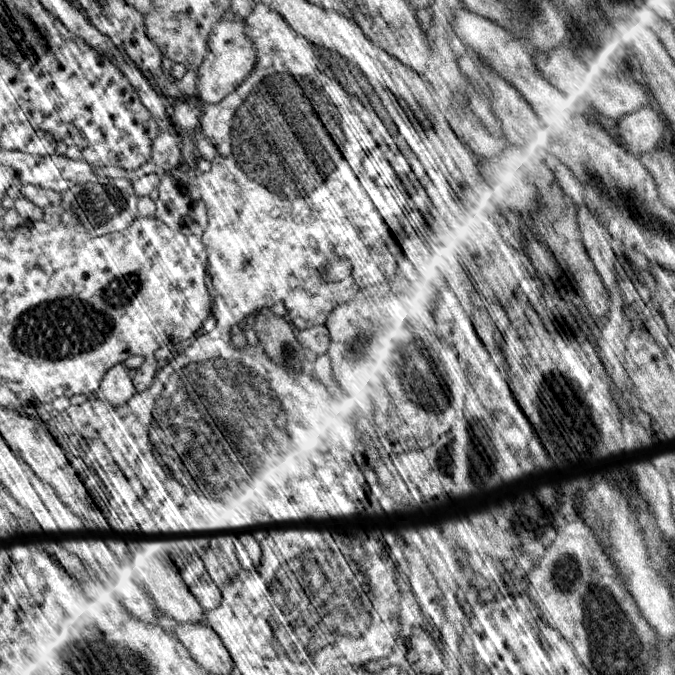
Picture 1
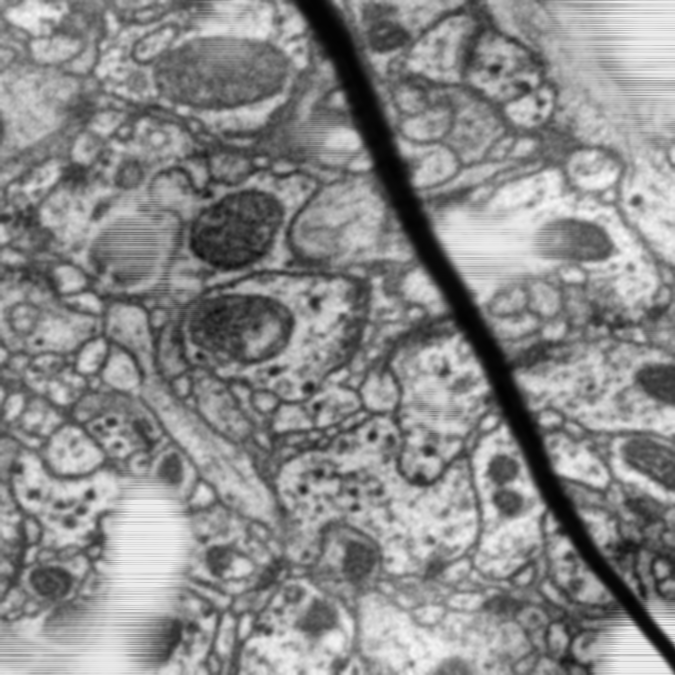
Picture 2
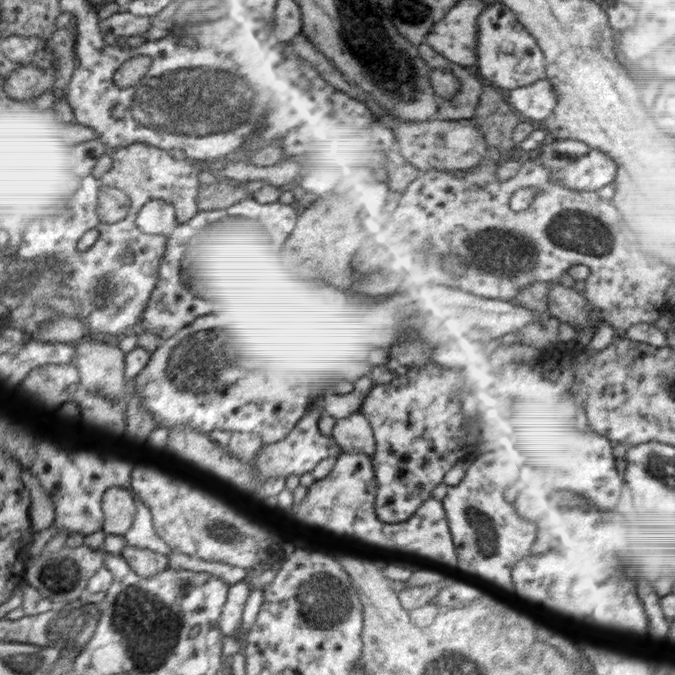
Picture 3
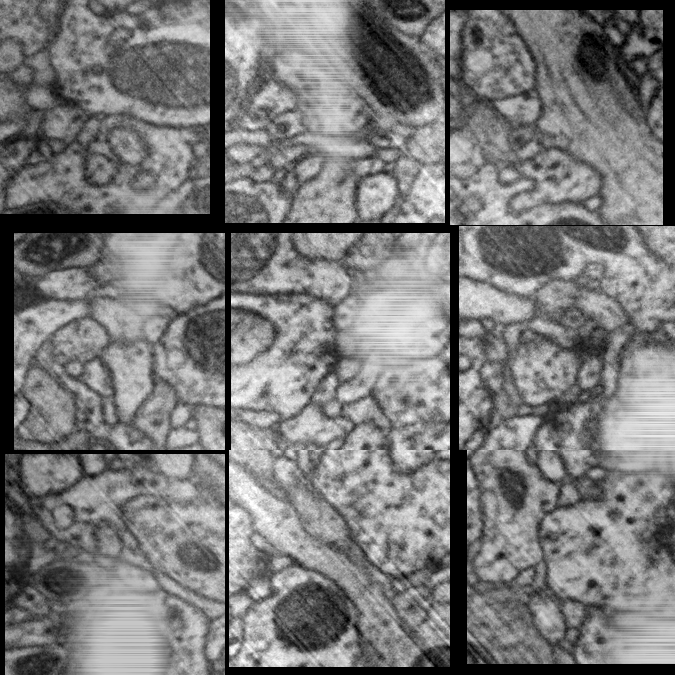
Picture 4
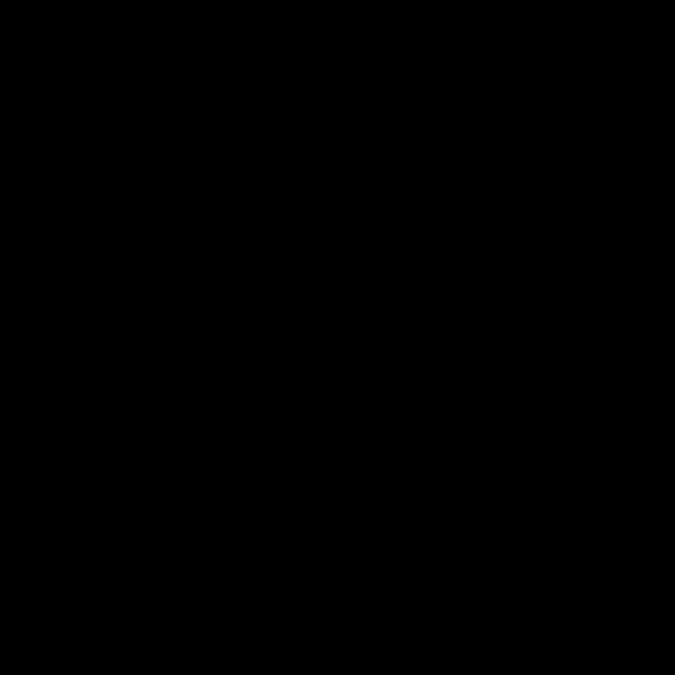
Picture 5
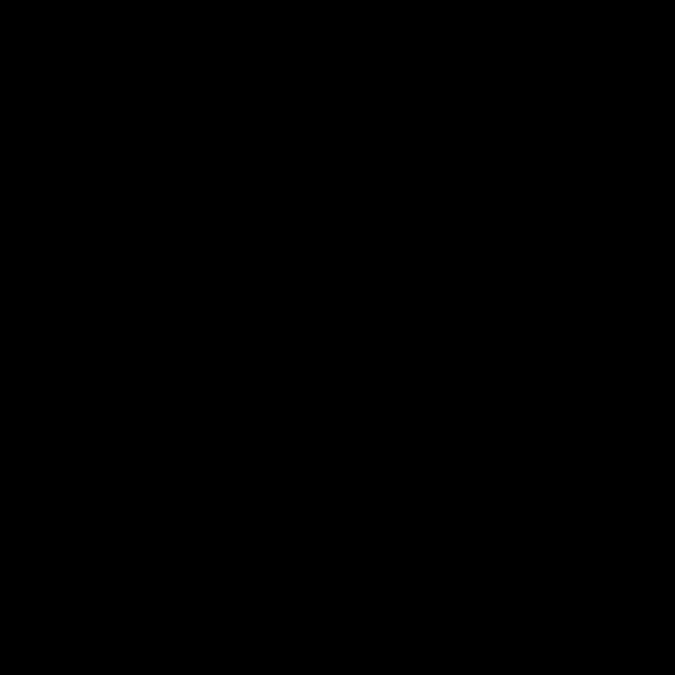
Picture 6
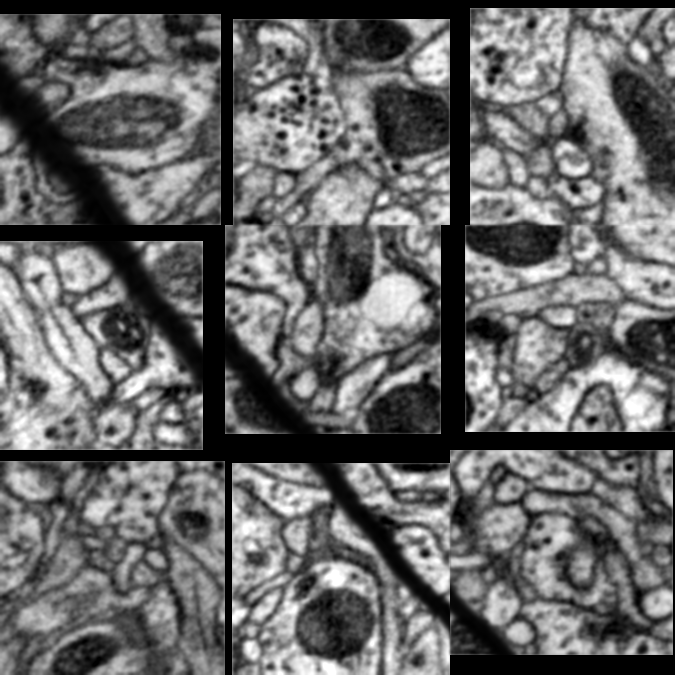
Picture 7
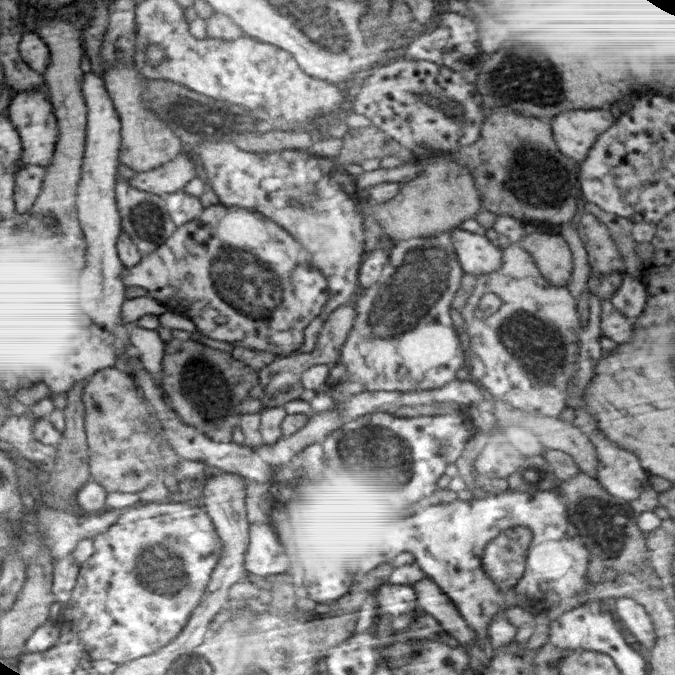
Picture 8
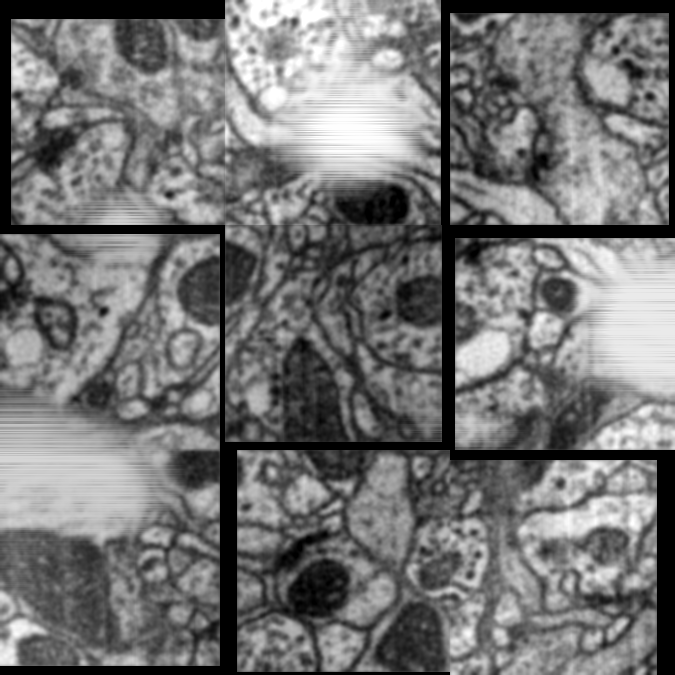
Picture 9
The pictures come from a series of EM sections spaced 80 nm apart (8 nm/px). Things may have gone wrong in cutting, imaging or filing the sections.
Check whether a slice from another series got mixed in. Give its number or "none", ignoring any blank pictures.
1

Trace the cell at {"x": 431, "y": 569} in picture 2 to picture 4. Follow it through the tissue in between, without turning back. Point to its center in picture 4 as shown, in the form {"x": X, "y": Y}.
{"x": 406, "y": 521}

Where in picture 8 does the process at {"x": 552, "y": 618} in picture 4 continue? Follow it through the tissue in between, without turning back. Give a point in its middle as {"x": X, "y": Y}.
{"x": 354, "y": 661}

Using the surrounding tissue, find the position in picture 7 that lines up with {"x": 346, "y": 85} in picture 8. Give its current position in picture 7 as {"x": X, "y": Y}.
{"x": 187, "y": 149}

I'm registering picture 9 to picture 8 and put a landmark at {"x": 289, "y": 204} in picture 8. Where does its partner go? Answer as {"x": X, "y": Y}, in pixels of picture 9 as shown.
{"x": 472, "y": 407}

